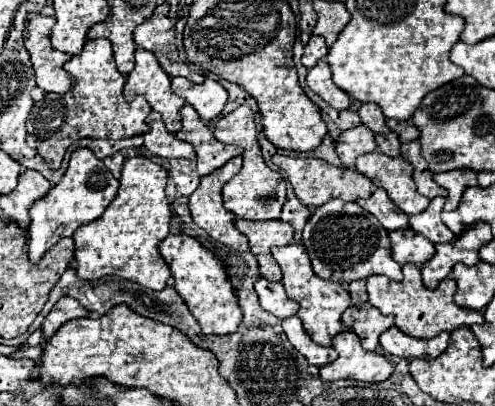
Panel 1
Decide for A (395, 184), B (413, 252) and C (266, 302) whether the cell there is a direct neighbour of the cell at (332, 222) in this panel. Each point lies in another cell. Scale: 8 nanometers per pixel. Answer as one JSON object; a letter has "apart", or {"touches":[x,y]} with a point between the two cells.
{"A":"apart","B":{"touches":[390,251]},"C":"apart"}

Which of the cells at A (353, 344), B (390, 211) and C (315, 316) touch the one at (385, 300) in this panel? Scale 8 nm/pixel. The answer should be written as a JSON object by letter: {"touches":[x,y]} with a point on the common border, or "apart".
{"A":"apart","B":"apart","C":"apart"}

